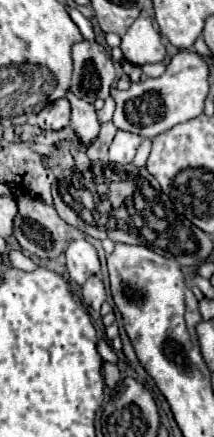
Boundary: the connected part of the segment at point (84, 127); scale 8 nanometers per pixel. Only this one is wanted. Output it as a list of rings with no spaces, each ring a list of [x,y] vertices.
[[[68,92],[66,98],[72,104],[72,120],[70,120],[70,126],[78,134],[78,140],[82,144],[88,144],[90,140],[94,140],[98,136],[98,130],[100,130],[100,122],[96,118],[96,110],[88,102],[82,102],[80,98],[74,98],[72,92]]]

